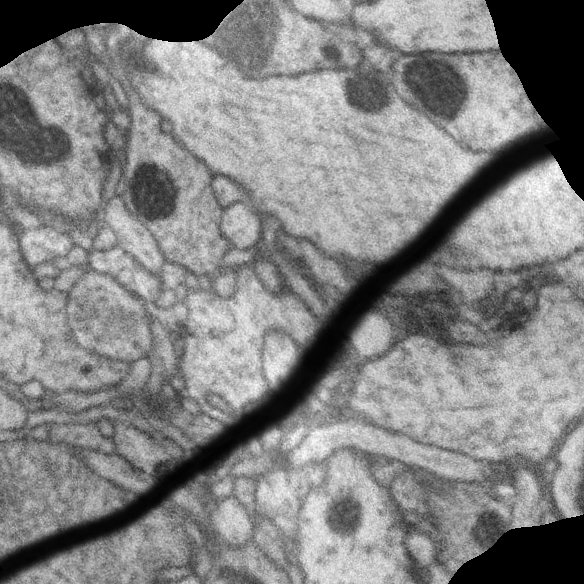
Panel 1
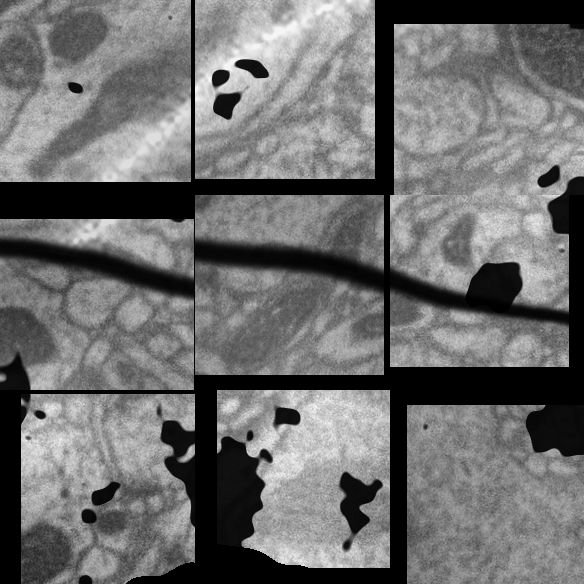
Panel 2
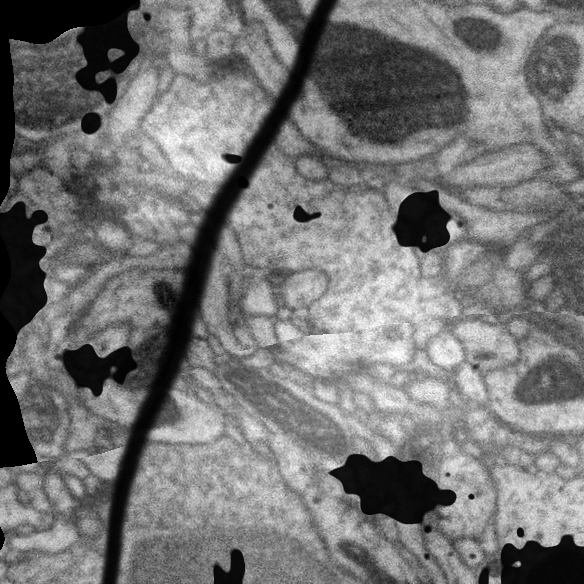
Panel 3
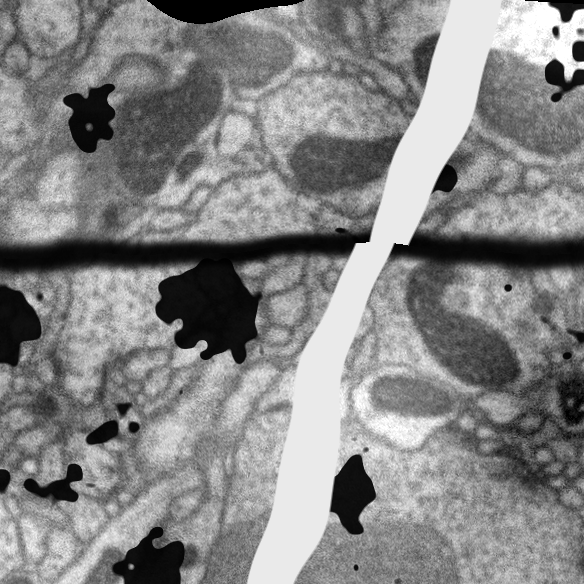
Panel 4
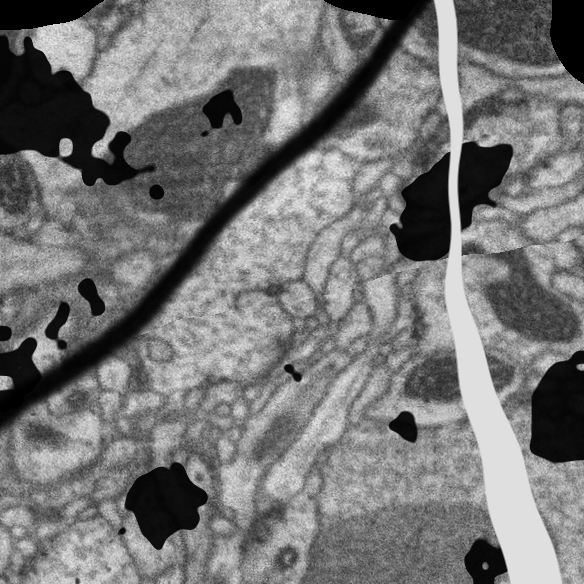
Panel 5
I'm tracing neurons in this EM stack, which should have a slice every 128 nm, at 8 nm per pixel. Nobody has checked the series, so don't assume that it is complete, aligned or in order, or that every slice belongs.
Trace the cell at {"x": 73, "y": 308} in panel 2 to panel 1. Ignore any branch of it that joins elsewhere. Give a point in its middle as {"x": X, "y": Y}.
{"x": 133, "y": 238}

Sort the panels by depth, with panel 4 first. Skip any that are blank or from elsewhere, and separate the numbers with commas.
4, 5, 3, 2, 1

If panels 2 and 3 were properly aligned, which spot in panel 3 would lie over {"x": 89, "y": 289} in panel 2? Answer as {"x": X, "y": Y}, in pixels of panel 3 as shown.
{"x": 483, "y": 334}

